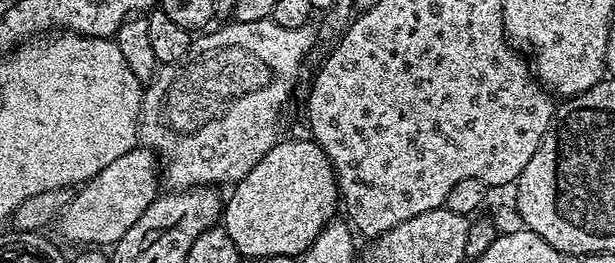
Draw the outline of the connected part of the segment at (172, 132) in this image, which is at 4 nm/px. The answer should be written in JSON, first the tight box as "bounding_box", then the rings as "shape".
{"bounding_box":[137,17,314,191],"shape":[[[272,17],[255,20],[254,22],[230,21],[228,25],[221,26],[218,30],[210,29],[208,32],[194,37],[187,56],[183,56],[177,62],[162,65],[158,69],[157,77],[153,79],[151,84],[146,85],[143,90],[141,121],[137,123],[137,136],[142,147],[156,152],[163,159],[164,181],[166,178],[173,185],[170,187],[174,191],[187,190],[191,186],[220,187],[221,182],[236,184],[243,176],[247,176],[247,172],[251,172],[251,168],[255,168],[255,164],[259,164],[259,160],[263,160],[263,156],[267,156],[267,152],[271,152],[273,145],[282,137],[281,113],[284,112],[285,105],[288,104],[289,97],[292,96],[293,89],[296,88],[297,81],[301,78],[301,69],[305,66],[305,57],[313,50],[314,27],[312,25],[307,25],[303,28],[279,28],[279,24],[275,24]]]}

